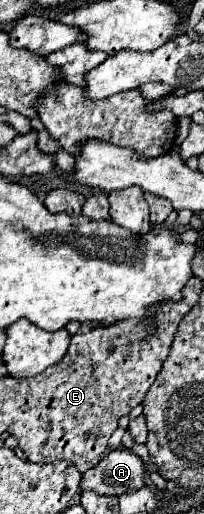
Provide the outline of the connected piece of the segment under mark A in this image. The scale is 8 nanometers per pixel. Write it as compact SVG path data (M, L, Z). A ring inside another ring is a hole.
M116 447L96 467L82 475L80 489L120 497L142 489L146 485L144 475L146 469L142 459L124 447Z

